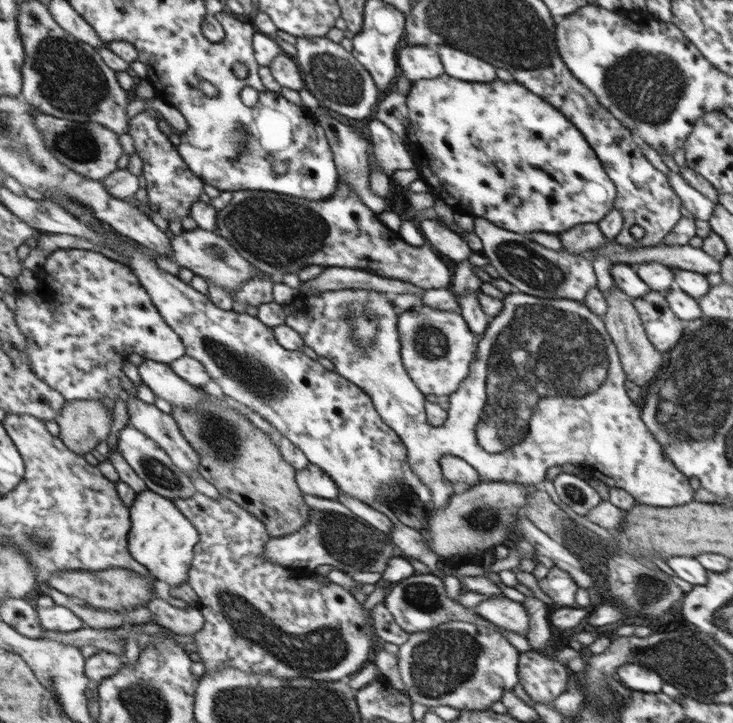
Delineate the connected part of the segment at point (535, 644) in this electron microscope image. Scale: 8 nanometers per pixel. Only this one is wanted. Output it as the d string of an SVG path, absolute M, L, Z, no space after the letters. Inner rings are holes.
M526 598L523 602L524 609L529 618L529 629L526 638L529 640L532 649L541 652L550 640L550 625L548 619L548 606L538 598Z

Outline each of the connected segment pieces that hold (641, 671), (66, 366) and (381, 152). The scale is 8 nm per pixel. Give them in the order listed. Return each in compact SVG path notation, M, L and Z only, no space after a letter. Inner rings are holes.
M637 664L617 668L616 676L627 688L640 692L656 693L662 690L664 679L656 672Z
M57 249L46 258L39 274L39 286L28 292L19 291L16 309L13 311L17 327L26 337L27 355L34 374L50 388L57 390L66 401L102 400L108 396L112 400L126 403L136 397L136 388L122 372L124 362L130 358L126 354L144 354L148 360L170 362L185 354L181 338L166 324L158 309L150 302L147 289L140 286L138 276L130 272L120 262L98 252L82 249ZM102 354L122 354L122 356L98 356Z
M371 119L368 132L371 157L388 177L397 170L410 170L415 167L408 145L384 123Z

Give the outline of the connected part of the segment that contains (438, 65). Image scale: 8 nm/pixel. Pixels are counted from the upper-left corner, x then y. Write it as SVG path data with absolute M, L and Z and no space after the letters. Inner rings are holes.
M403 44L397 52L397 63L411 82L438 78L445 73L436 46Z

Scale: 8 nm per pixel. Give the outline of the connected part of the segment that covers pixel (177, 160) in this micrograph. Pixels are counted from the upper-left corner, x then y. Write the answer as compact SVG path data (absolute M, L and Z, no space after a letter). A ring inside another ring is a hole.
M154 112L138 113L130 119L127 133L132 137L135 153L143 162L149 208L158 212L167 221L181 221L190 216L191 206L200 200L200 194L204 192L204 183L188 168L177 151L177 147L170 143L168 136L160 131L159 119L158 114Z

